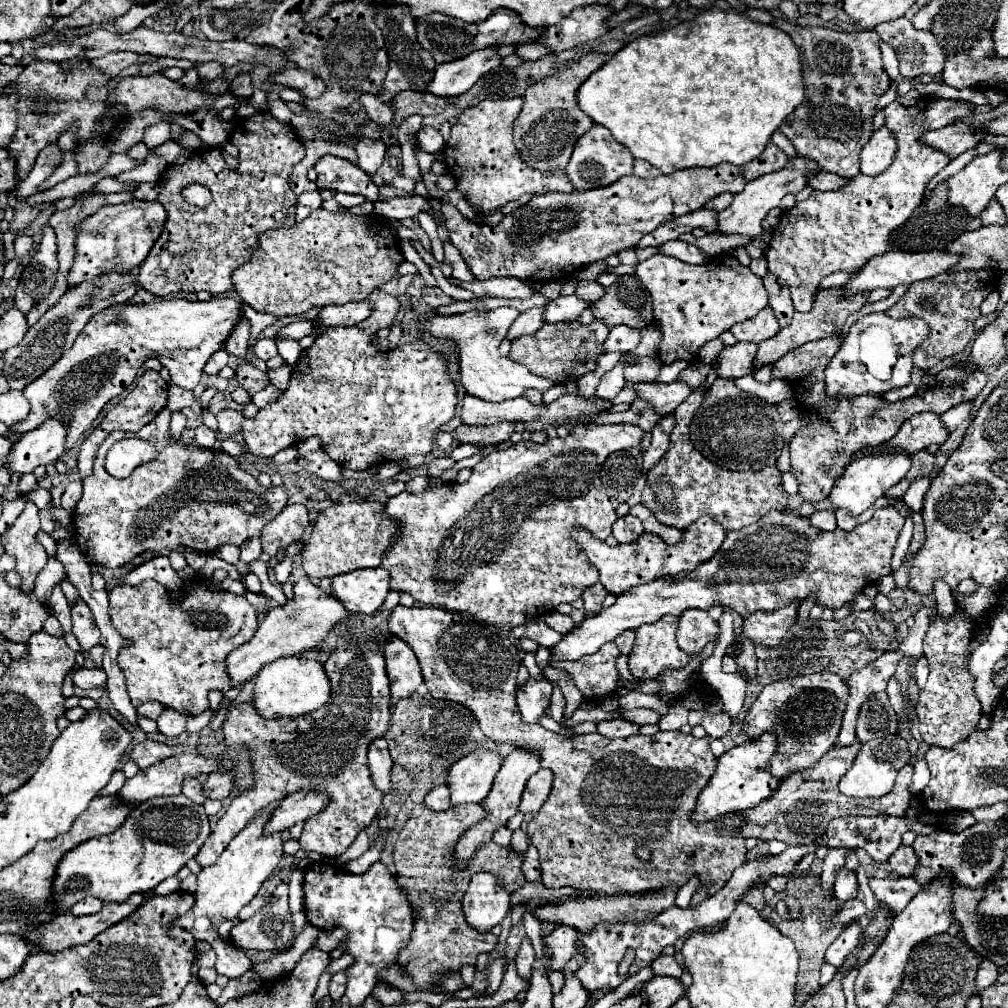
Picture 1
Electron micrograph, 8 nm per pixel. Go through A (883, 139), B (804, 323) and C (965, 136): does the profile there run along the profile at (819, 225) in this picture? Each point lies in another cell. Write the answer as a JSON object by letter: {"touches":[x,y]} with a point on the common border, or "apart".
{"A":{"touches":[894,154]},"B":{"touches":[811,305]},"C":{"touches":[931,146]}}

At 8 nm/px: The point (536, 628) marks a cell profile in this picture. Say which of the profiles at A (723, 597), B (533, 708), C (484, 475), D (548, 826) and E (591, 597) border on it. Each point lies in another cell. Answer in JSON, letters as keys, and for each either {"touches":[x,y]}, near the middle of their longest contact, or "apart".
{"A":{"touches":[557,642]},"B":"apart","C":{"touches":[525,621]},"D":{"touches":[513,636]},"E":"apart"}

